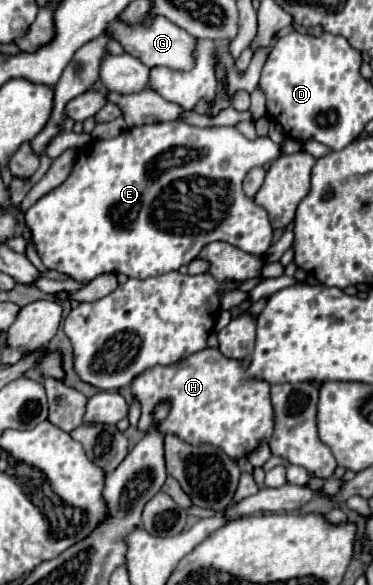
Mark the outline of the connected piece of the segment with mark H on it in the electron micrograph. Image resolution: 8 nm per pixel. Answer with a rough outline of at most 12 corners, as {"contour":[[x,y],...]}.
{"contour":[[203,349],[131,383],[147,431],[161,423],[231,459],[273,433],[265,381],[249,361]]}

